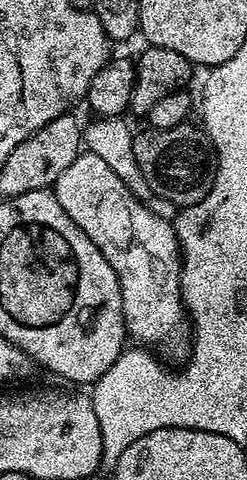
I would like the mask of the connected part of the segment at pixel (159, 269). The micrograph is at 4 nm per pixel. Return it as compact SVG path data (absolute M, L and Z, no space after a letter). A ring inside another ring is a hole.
M82 152L58 176L54 187L56 199L90 236L90 240L100 249L102 256L114 268L114 272L120 277L120 287L122 288L122 312L124 313L124 329L127 337L132 338L133 343L139 344L144 348L151 348L161 359L169 363L183 363L192 353L193 331L190 329L190 319L187 310L182 308L182 299L180 296L180 268L182 265L182 255L180 244L176 241L176 232L171 221L163 219L162 216L156 215L147 204L136 198L134 192L115 175L114 171L105 160L89 152Z

